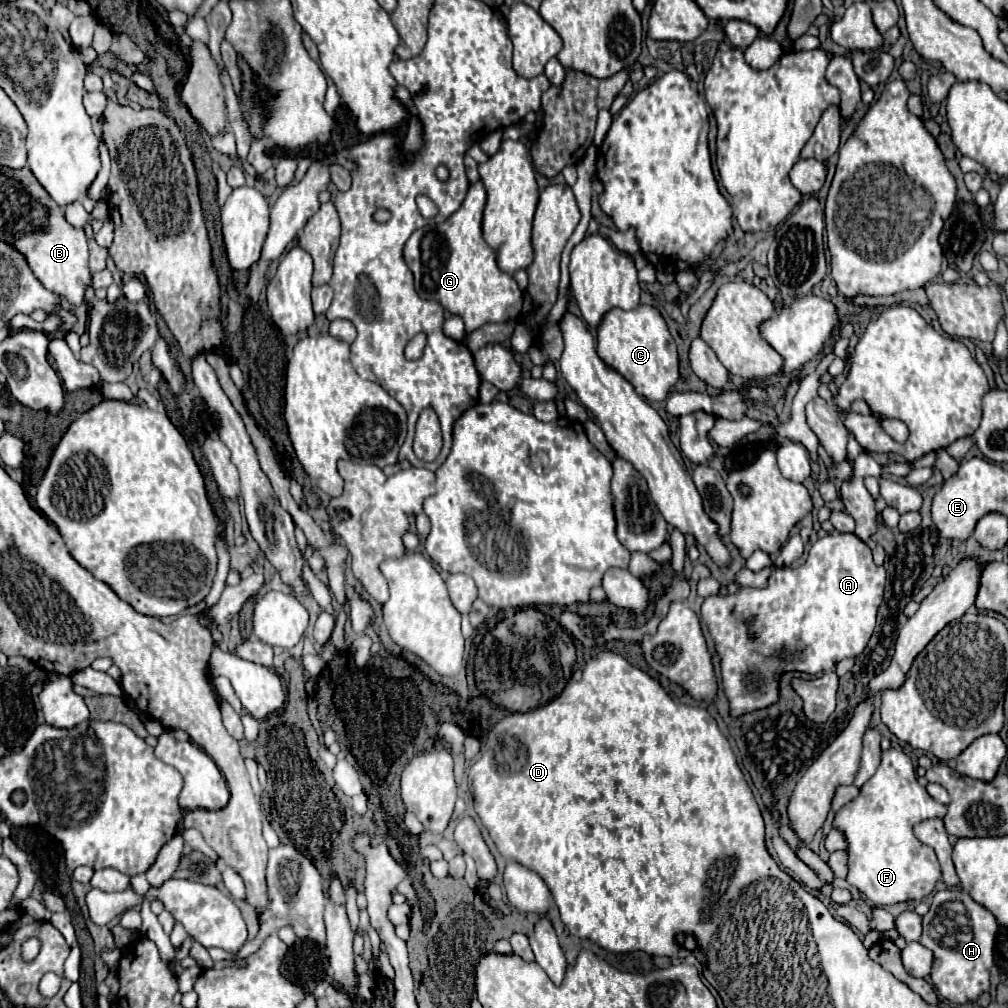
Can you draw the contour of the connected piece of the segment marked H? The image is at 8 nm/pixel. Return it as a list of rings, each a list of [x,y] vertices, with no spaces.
[[[946,888],[932,896],[930,910],[922,916],[920,944],[932,950],[932,984],[940,998],[954,1004],[976,1002],[982,992],[990,990],[990,968],[994,964],[994,938],[998,932],[996,918],[990,910],[958,888]]]

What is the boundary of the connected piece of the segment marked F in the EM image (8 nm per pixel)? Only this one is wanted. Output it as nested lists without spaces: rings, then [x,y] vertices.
[[[882,750],[876,774],[860,788],[856,798],[834,814],[834,828],[846,838],[846,880],[874,906],[922,900],[932,894],[940,878],[940,864],[936,852],[930,846],[924,846],[912,828],[928,818],[942,818],[944,812],[946,806],[932,800],[926,788],[918,784],[912,760],[902,750]]]

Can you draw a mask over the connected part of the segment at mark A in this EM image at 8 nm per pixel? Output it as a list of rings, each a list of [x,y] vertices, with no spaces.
[[[838,532],[818,538],[802,566],[776,568],[766,588],[738,588],[734,594],[708,596],[702,604],[702,620],[714,638],[720,658],[722,688],[730,702],[730,714],[738,718],[776,704],[780,698],[778,678],[784,672],[820,674],[834,670],[834,664],[844,658],[858,656],[876,626],[876,612],[884,600],[884,584],[886,570],[874,564],[870,548],[856,534]]]

